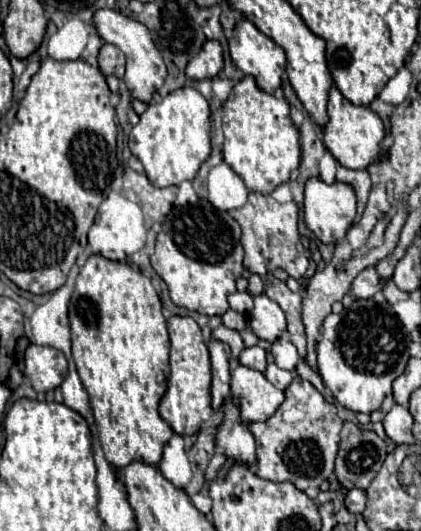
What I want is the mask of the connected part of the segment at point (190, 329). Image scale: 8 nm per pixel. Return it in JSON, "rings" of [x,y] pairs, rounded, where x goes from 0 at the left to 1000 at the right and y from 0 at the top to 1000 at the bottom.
{"rings":[[[406,595],[397,603],[406,637],[406,704],[397,738],[382,753],[378,780],[420,817],[468,817],[477,798],[501,783],[501,682],[477,618],[454,595]]]}

